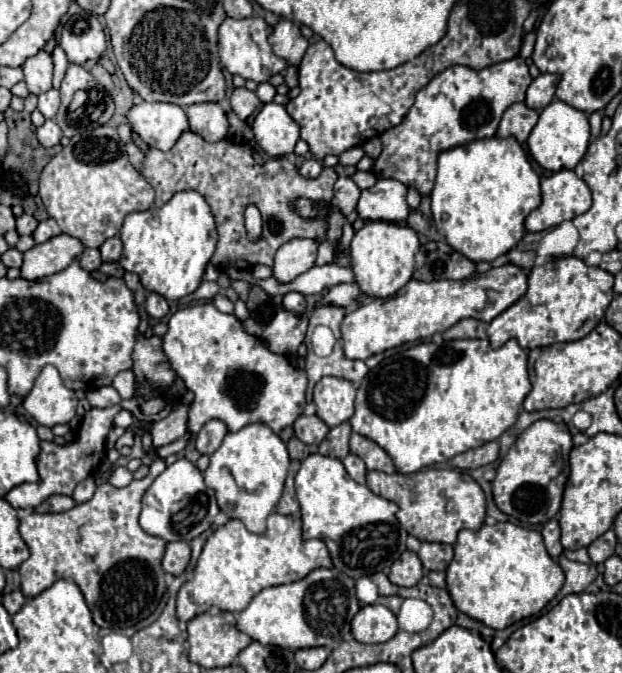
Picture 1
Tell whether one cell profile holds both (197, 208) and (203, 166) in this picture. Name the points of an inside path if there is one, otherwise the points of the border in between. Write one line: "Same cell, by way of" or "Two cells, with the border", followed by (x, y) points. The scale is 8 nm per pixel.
Two cells, with the border (154, 206), (162, 207), (174, 194), (184, 190), (195, 190), (204, 197), (204, 200), (210, 205), (218, 231), (218, 243), (210, 263)

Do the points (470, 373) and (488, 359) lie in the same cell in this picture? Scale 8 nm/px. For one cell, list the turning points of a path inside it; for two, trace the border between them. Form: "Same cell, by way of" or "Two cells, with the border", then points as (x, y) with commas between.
Same cell, by way of (470, 377)

